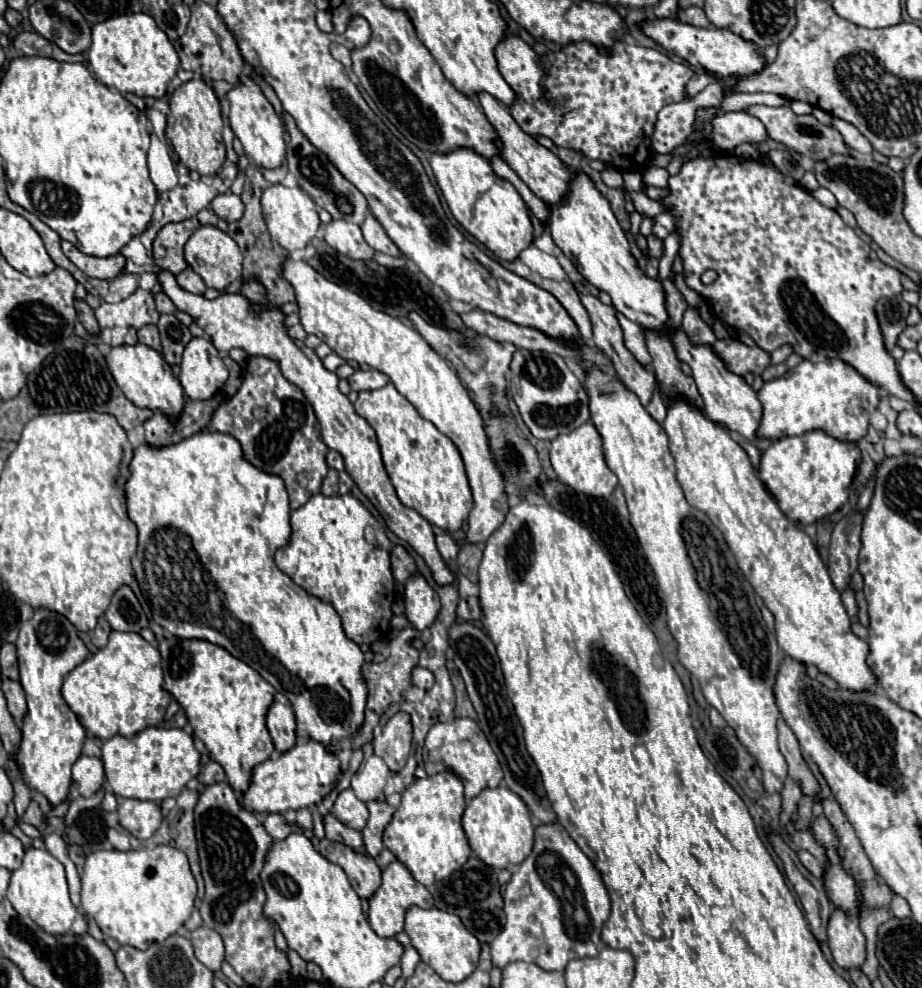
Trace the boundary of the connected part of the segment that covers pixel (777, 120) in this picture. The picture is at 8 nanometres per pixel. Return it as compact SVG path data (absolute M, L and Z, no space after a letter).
M751 105L747 107L747 113L757 117L765 129L767 129L767 135L783 145L787 145L789 149L801 153L801 155L807 155L811 157L813 161L819 161L819 159L825 159L825 157L831 157L835 153L847 153L847 147L843 143L843 137L839 135L837 129L833 127L827 127L823 123L819 123L813 115L795 115L791 111L789 105L785 107L767 107L767 105Z

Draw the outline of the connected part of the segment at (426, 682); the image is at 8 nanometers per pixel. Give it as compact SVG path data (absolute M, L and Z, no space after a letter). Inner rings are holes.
M415 667L413 673L411 673L411 679L413 679L413 685L415 687L423 687L423 689L429 689L433 685L433 673L425 667Z

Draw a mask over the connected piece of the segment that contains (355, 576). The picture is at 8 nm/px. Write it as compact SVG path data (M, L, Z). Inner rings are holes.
M319 493L313 495L303 507L291 513L291 527L293 533L289 545L275 553L277 567L309 595L315 595L317 599L333 605L343 621L343 629L349 639L353 639L359 645L375 643L377 639L381 639L387 633L389 621L393 617L391 597L389 597L393 593L393 575L389 567L391 541L387 539L379 521L353 495L325 497Z

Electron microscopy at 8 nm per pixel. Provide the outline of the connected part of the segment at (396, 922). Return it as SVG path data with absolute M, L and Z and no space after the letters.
M395 861L383 871L383 883L381 883L379 891L369 901L369 925L371 925L371 929L379 937L395 937L397 933L403 931L405 911L413 905L423 907L423 909L431 909L433 907L433 895L429 893L427 887L423 887L421 883L417 883L413 879L413 875L409 873L409 869L403 863Z

